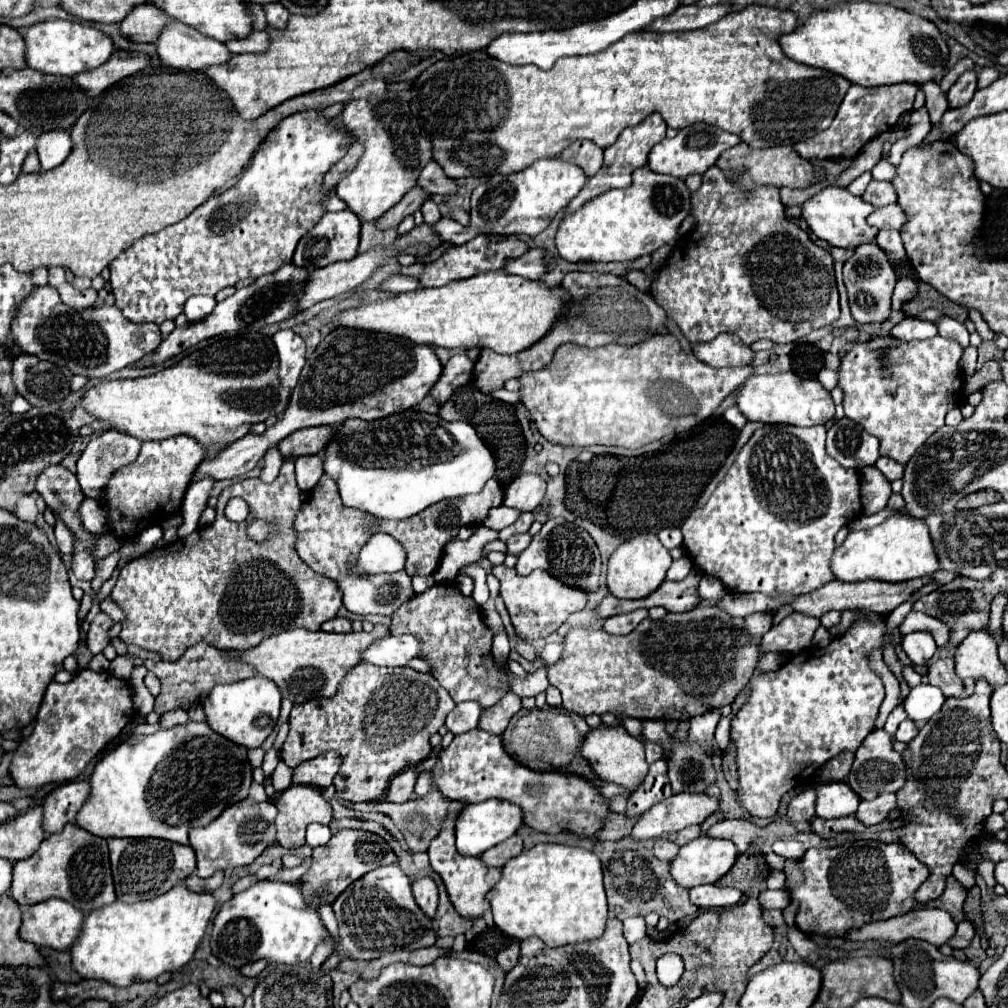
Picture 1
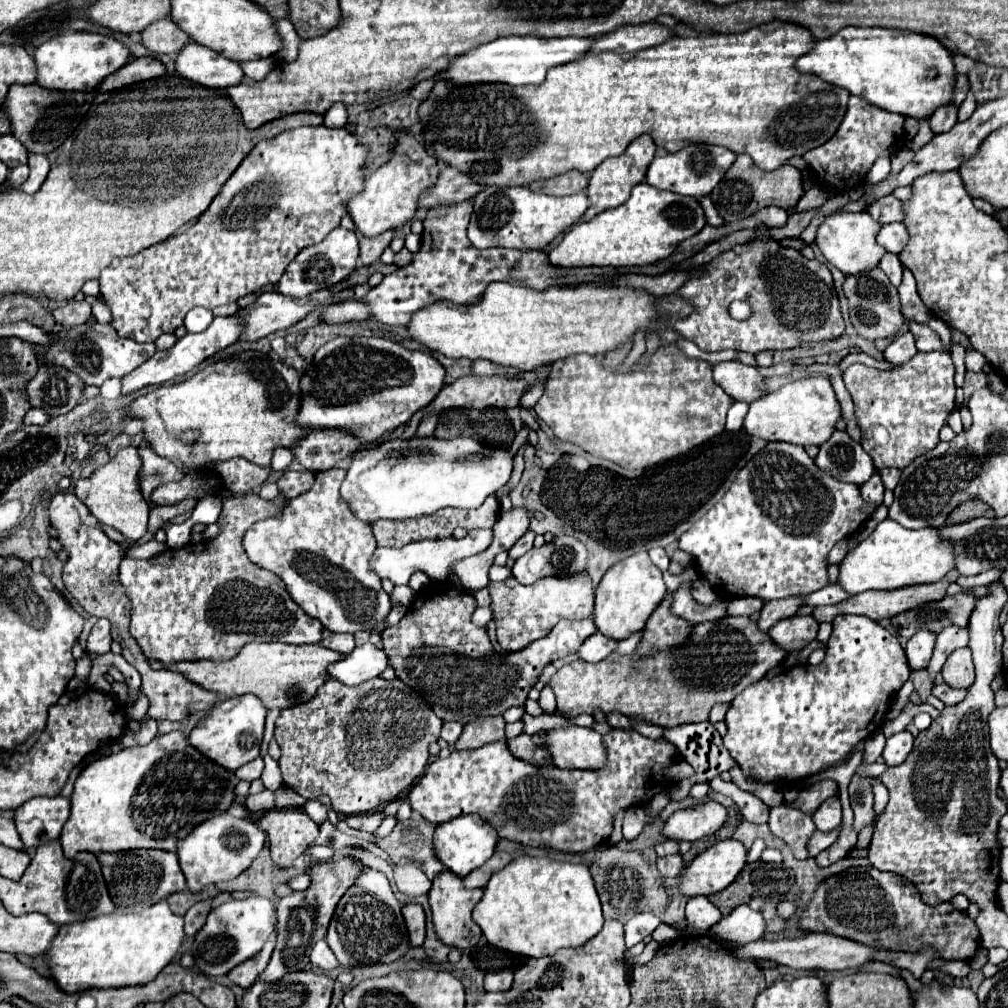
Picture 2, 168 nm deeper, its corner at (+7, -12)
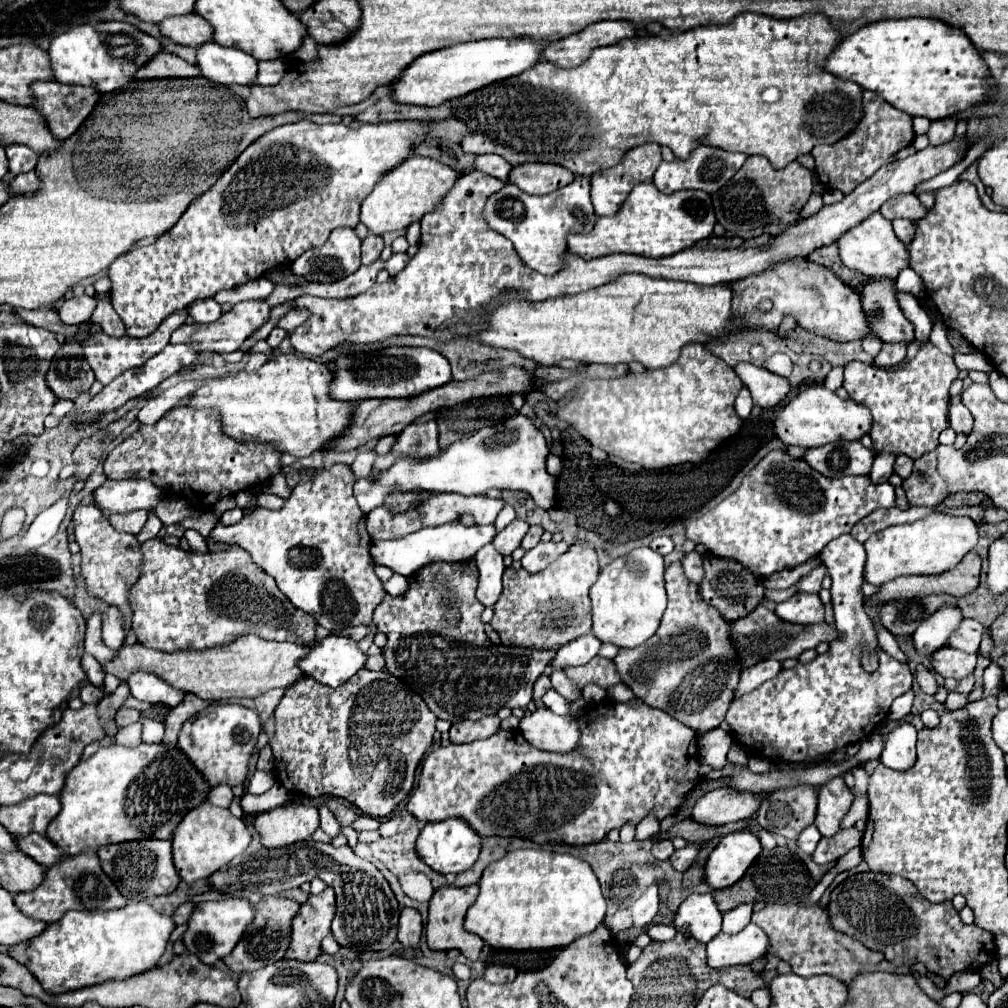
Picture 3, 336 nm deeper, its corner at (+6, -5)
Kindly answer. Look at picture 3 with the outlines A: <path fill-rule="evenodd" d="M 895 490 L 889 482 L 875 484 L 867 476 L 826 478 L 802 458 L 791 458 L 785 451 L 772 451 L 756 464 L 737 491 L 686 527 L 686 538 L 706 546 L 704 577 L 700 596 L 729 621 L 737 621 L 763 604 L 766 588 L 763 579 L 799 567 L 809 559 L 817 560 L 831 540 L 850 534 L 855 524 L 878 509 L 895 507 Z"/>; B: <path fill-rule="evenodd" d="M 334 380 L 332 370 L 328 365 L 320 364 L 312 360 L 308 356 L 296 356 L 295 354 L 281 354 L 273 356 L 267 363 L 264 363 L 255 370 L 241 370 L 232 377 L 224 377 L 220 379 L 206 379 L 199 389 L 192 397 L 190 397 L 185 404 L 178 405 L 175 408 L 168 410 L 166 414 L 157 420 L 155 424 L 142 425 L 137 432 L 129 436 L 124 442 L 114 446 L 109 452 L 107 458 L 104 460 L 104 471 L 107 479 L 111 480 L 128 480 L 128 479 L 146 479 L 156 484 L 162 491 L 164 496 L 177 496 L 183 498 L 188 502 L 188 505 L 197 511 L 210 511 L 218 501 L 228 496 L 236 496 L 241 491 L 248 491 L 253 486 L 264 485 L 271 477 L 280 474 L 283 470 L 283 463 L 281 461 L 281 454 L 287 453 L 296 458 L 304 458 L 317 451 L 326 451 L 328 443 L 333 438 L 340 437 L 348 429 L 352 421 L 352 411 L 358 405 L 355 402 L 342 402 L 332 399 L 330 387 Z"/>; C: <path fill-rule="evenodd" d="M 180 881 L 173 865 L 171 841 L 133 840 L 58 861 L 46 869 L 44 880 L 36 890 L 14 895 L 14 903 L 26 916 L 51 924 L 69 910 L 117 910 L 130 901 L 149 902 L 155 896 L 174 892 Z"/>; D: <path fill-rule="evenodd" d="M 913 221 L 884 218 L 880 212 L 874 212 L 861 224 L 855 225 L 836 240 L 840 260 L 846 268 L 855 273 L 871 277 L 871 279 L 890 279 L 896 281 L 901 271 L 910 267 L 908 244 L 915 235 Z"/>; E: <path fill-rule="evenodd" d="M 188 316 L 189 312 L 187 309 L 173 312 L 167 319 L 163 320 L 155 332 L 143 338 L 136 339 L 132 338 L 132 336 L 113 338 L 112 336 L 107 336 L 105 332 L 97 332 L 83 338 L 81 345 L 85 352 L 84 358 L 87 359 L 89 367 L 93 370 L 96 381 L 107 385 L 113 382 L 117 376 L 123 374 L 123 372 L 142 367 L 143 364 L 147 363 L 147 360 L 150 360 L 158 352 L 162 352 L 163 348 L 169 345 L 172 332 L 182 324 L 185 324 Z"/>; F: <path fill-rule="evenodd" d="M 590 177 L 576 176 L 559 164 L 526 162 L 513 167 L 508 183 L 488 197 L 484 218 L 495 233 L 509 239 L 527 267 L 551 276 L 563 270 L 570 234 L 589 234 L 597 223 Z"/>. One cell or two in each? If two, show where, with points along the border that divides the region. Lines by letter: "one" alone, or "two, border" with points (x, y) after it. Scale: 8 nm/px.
A: two, border (708, 554), (735, 559), (762, 579)
B: two, border (185, 404), (216, 409), (223, 432), (240, 442), (262, 442), (282, 452)
C: two, border (96, 851), (95, 853), (102, 871), (118, 891), (130, 900)
D: two, border (892, 221), (893, 233), (907, 245)
E: one
F: two, border (576, 177), (565, 185), (544, 194), (532, 194), (520, 189), (514, 183), (508, 183)

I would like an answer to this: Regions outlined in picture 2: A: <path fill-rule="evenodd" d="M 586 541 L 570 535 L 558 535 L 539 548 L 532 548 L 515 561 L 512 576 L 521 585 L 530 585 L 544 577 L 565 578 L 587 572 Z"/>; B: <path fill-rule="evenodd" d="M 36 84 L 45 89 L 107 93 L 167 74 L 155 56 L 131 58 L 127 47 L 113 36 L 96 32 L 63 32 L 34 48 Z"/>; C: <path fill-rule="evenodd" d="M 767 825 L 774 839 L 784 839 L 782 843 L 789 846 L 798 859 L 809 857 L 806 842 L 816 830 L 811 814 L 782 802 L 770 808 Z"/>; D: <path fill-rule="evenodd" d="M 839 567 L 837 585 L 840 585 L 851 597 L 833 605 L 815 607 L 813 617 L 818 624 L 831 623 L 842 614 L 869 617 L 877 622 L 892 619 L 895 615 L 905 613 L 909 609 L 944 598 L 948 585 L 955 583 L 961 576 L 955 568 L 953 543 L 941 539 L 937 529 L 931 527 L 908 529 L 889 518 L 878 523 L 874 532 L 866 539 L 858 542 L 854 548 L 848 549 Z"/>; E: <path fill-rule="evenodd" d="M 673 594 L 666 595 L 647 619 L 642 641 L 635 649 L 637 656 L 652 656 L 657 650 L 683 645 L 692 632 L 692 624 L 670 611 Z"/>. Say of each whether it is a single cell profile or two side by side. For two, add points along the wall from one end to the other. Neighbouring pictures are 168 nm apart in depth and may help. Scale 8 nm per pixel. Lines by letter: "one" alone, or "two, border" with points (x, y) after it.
A: one
B: two, border (131, 58), (108, 74), (97, 85), (95, 91)
C: one
D: two, border (954, 568), (940, 580), (933, 582), (892, 589), (869, 589), (851, 596)
E: one

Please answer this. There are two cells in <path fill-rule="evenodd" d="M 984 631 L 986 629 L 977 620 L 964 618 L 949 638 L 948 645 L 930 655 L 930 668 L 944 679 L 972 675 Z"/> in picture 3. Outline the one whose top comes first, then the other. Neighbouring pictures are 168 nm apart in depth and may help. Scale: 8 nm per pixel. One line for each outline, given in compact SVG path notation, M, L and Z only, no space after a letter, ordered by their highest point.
M964 618L960 621L959 628L956 628L956 632L949 638L948 645L962 652L976 655L980 651L984 631L986 629L977 620Z
M945 645L930 655L930 668L936 675L947 678L966 678L976 670L977 655Z

